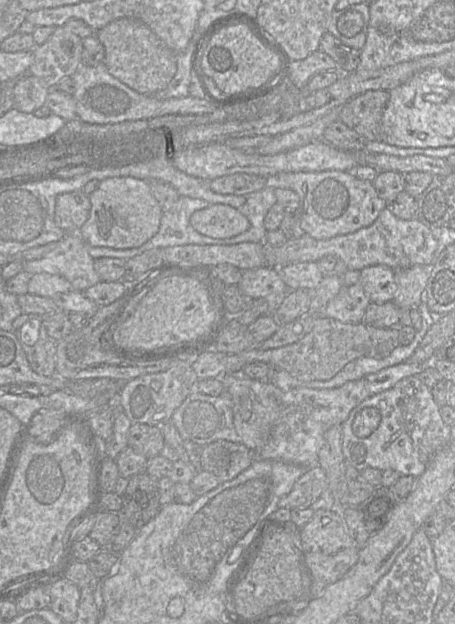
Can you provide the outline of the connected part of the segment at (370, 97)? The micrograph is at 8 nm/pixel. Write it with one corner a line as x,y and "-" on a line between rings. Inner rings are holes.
369,90
346,102
340,120
368,141
383,141
382,116
389,100
387,90

